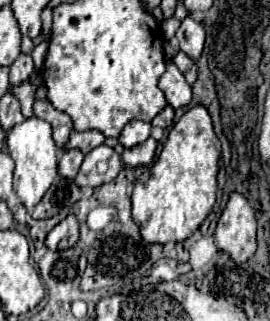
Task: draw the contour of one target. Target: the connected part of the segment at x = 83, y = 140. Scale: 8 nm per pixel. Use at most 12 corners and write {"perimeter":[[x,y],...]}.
{"perimeter":[[96,129],[74,131],[64,149],[92,151],[104,143]]}

